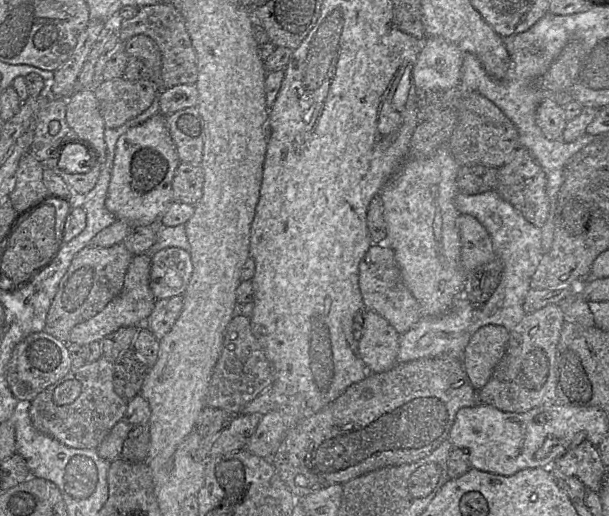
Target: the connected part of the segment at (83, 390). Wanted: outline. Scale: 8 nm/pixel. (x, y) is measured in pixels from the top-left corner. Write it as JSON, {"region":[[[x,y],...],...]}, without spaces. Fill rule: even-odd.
{"region":[[[105,357],[81,367],[73,367],[67,375],[40,392],[30,402],[29,415],[34,428],[60,443],[76,449],[97,449],[112,428],[125,416],[128,401],[122,399],[114,390],[113,362]]]}

